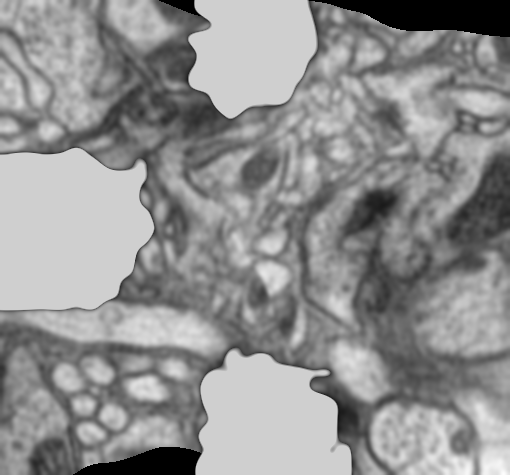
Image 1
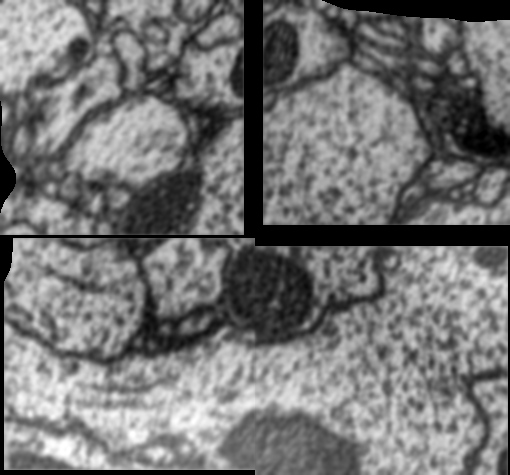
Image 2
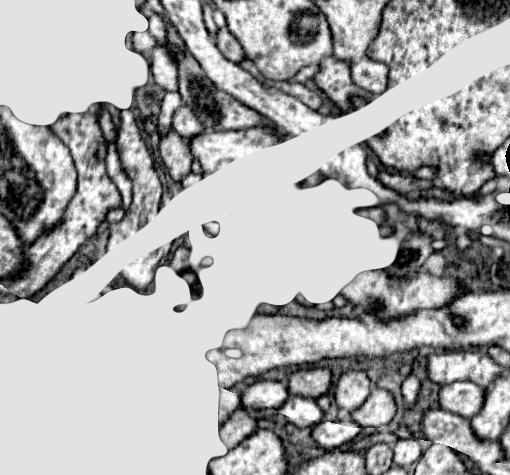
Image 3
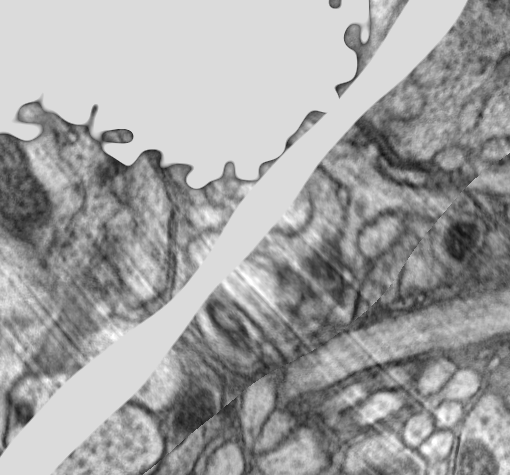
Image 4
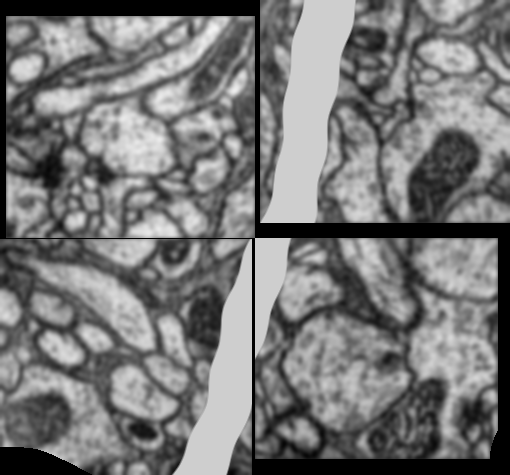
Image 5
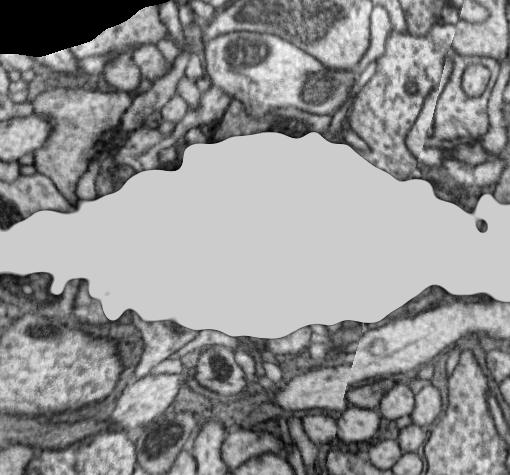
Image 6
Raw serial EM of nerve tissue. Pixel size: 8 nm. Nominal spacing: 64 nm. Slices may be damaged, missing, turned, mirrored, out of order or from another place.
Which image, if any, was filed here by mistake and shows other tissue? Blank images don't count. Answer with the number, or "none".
2

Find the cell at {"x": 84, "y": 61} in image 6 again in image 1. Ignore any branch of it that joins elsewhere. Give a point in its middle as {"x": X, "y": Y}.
{"x": 388, "y": 39}

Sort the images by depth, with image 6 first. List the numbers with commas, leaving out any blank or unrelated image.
6, 1, 4, 3, 5

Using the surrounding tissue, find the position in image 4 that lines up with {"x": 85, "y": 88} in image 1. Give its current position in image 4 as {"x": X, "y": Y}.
{"x": 419, "y": 113}

